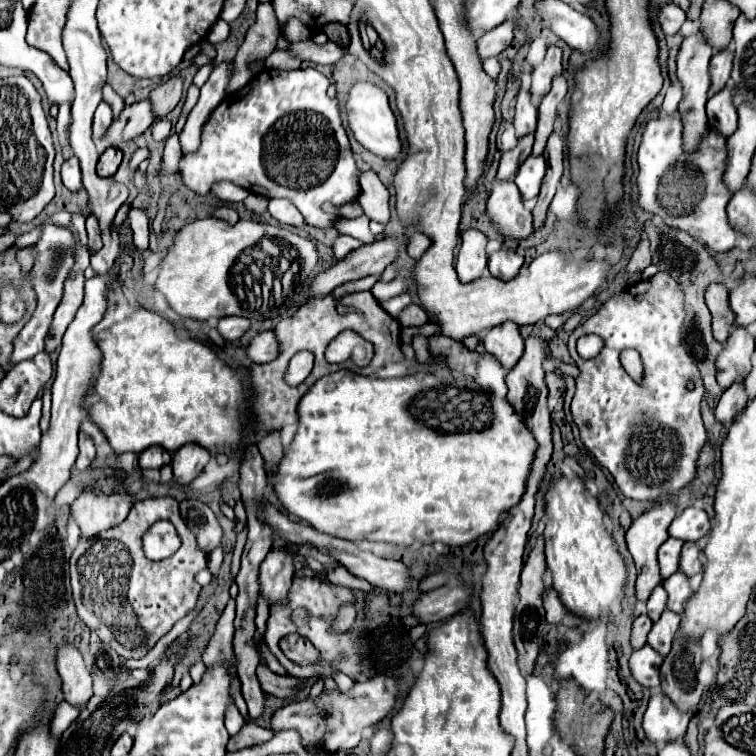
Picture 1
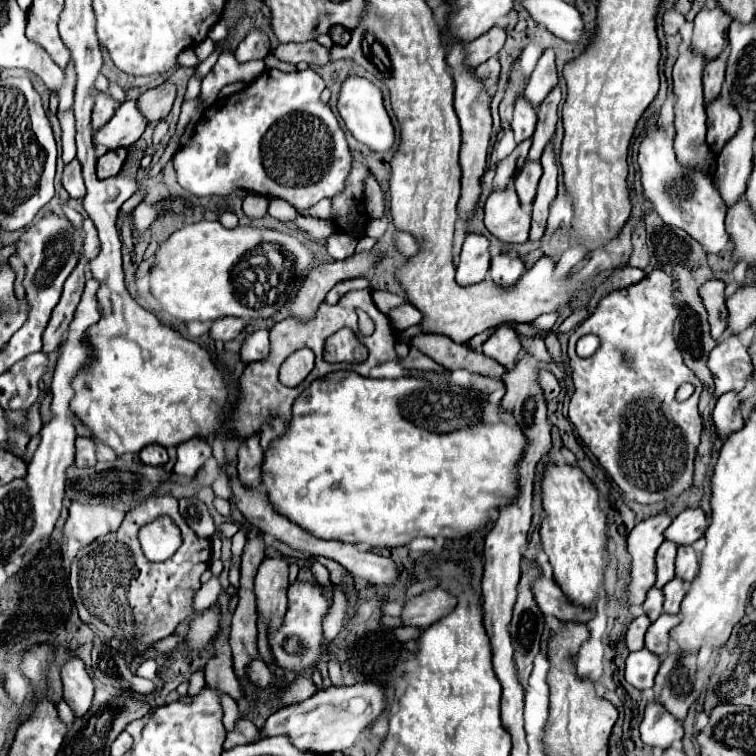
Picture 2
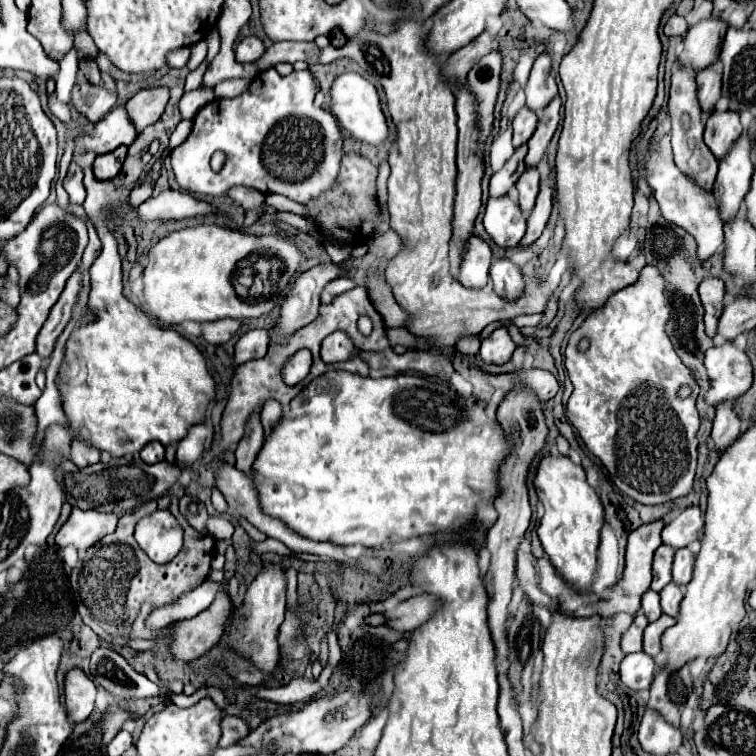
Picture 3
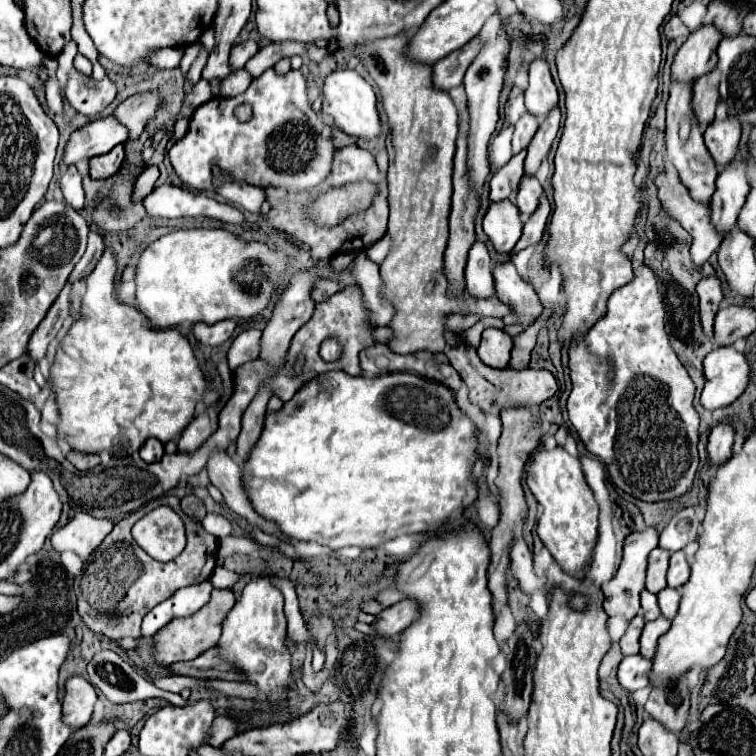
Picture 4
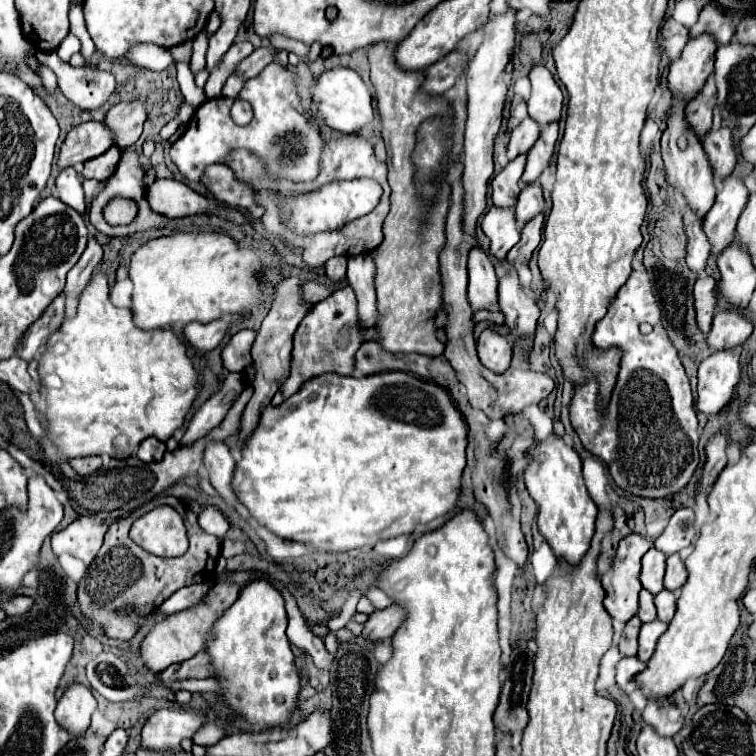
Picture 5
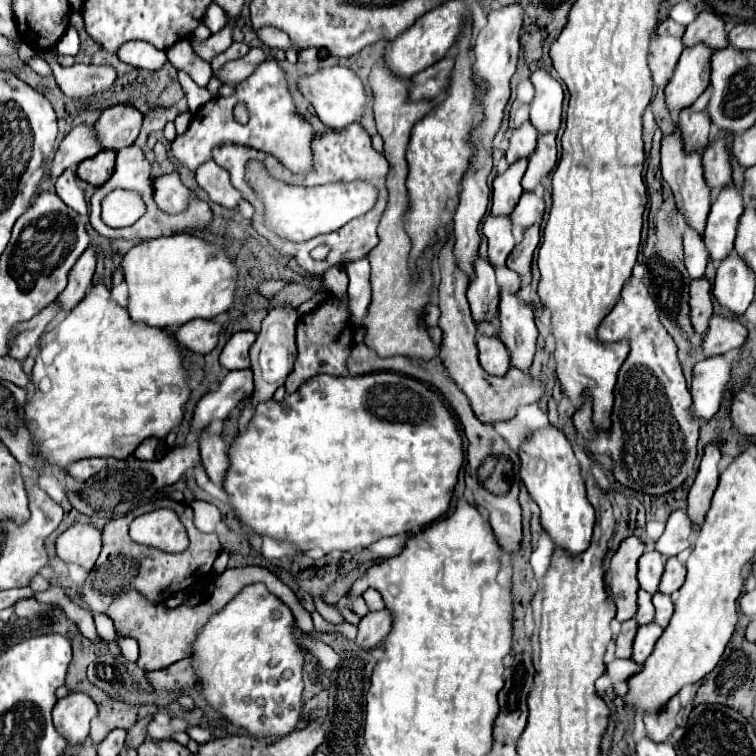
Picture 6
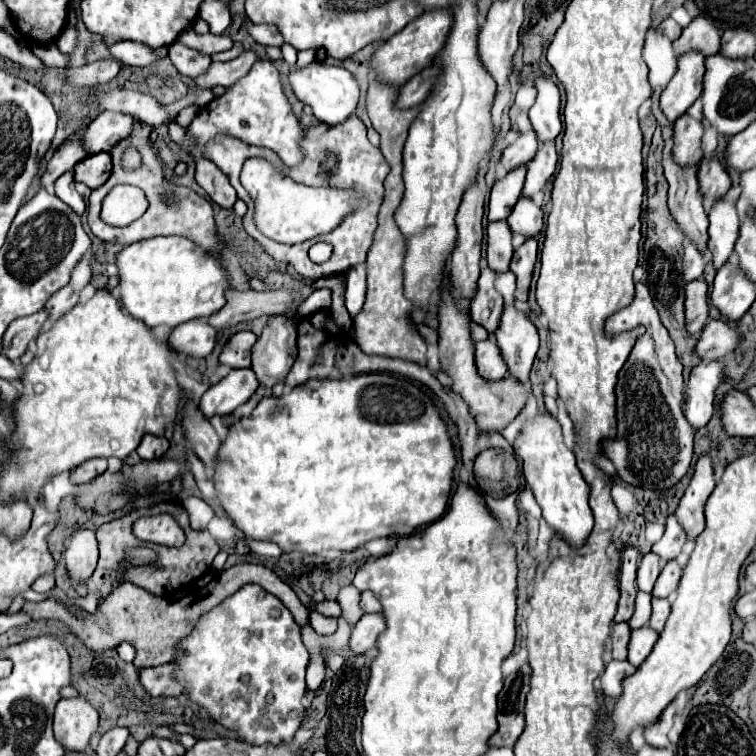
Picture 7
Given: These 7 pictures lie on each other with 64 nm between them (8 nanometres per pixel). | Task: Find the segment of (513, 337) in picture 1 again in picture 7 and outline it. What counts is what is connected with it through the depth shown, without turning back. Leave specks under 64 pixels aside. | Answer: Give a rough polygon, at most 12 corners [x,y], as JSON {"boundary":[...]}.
{"boundary":[[494,340],[476,344],[476,370],[502,380],[508,368]]}

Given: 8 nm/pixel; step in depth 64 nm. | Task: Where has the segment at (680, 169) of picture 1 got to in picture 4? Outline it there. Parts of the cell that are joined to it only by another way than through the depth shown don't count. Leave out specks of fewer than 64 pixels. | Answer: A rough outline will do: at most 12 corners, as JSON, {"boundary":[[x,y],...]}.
{"boundary":[[672,164],[656,178],[662,206],[692,236],[696,268],[722,238],[710,224],[710,206],[696,204]]}

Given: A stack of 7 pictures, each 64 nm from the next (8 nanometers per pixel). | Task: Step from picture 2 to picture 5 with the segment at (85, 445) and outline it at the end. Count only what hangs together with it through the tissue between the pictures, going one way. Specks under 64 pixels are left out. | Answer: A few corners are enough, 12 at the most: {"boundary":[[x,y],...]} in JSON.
{"boundary":[[100,456],[74,458],[70,466],[78,476],[90,476],[102,466]]}

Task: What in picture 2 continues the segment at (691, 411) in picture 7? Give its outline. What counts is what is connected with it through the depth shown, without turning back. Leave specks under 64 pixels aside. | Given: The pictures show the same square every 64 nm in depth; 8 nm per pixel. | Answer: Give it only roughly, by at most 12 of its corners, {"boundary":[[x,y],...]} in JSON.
{"boundary":[[726,338],[708,354],[716,398],[752,376],[748,346]]}

